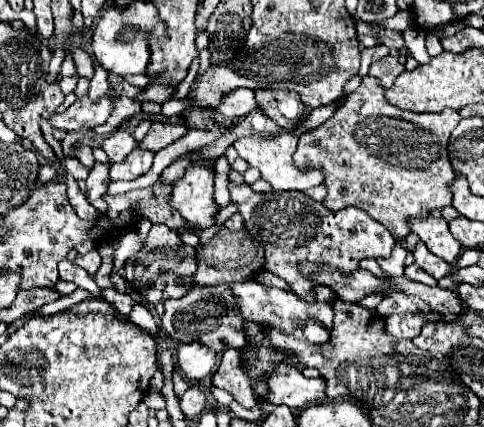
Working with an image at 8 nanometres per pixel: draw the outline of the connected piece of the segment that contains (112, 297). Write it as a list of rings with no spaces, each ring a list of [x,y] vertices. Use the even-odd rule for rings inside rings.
[[[110,287],[104,291],[104,299],[108,299],[110,303],[114,303],[120,309],[120,313],[124,313],[124,315],[130,315],[132,309],[134,309],[134,305],[136,305],[136,301],[128,293],[126,295],[120,295],[120,293],[116,293]]]

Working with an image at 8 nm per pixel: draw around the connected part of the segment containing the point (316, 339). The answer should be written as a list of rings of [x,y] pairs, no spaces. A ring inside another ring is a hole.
[[[308,321],[304,327],[304,335],[310,339],[310,343],[324,343],[330,337],[330,331],[320,325],[320,321]]]

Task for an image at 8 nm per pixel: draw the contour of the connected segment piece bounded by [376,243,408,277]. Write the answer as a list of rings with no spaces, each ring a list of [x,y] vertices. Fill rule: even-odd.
[[[396,243],[392,255],[386,259],[376,259],[380,267],[390,275],[390,277],[401,277],[404,275],[405,264],[404,257],[407,256],[407,250]]]

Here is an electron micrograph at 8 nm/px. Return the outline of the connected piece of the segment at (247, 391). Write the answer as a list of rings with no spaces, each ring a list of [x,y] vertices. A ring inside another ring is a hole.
[[[240,349],[224,351],[222,363],[220,363],[218,371],[212,377],[212,383],[216,387],[220,387],[220,389],[226,389],[240,405],[244,405],[248,409],[258,405],[257,400],[253,396],[250,377],[246,373]]]

